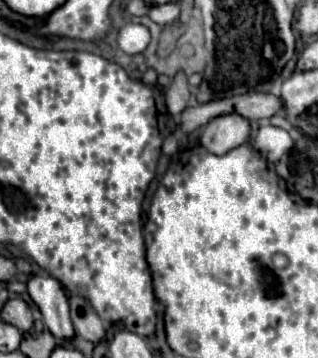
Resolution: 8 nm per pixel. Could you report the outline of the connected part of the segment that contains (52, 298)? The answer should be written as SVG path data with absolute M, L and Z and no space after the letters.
M32 276L28 280L28 294L40 308L46 328L56 338L74 336L66 288L52 276Z

